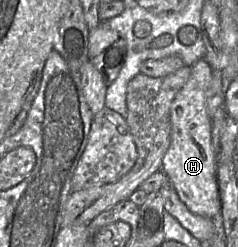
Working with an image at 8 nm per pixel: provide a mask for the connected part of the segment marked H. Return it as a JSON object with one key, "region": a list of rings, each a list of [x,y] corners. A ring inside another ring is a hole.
{"region":[[[201,59],[192,66],[187,83],[174,98],[170,109],[171,142],[163,157],[162,171],[192,213],[213,219],[219,217],[222,205],[216,180],[212,124],[206,107],[211,80],[212,68]]]}

